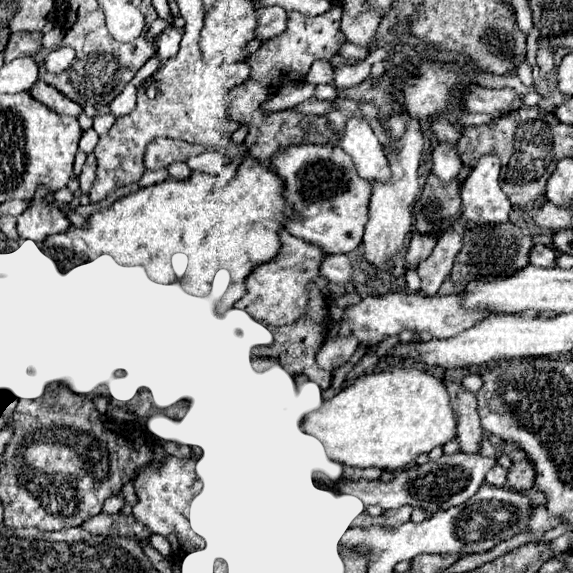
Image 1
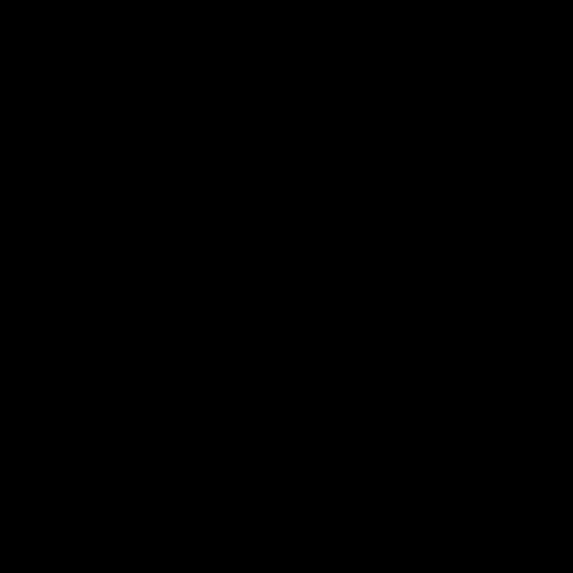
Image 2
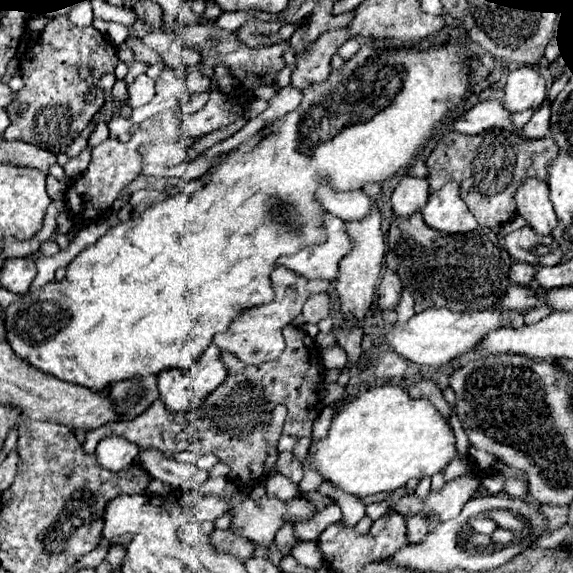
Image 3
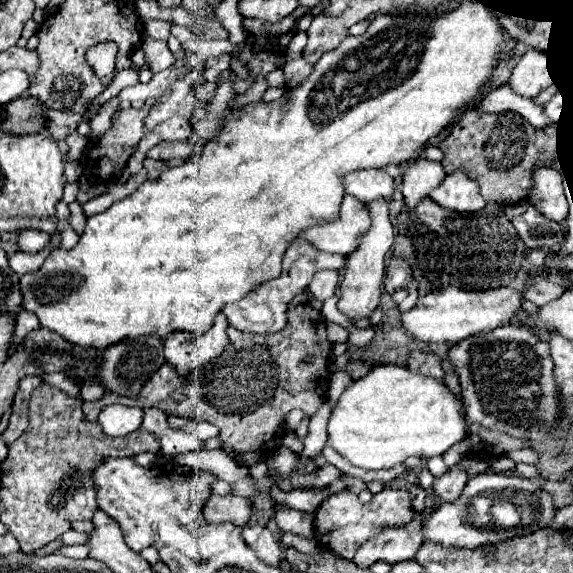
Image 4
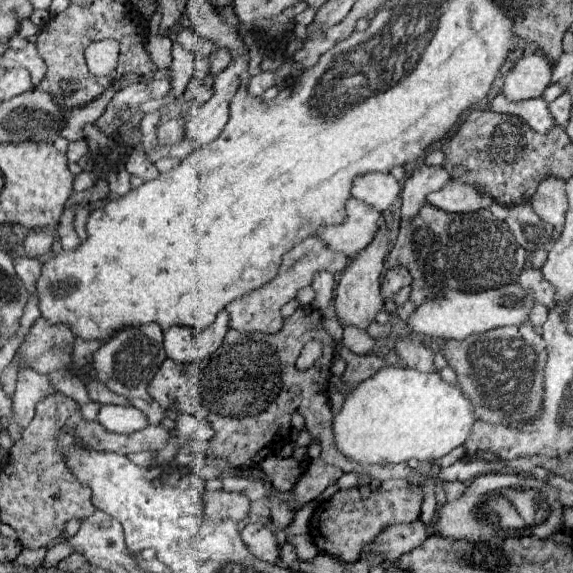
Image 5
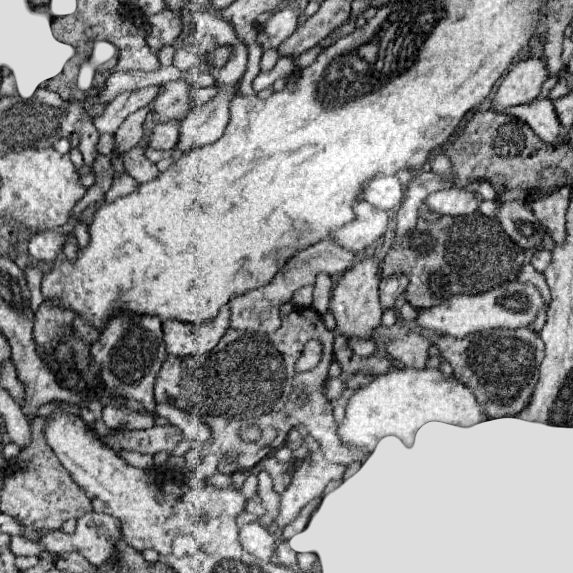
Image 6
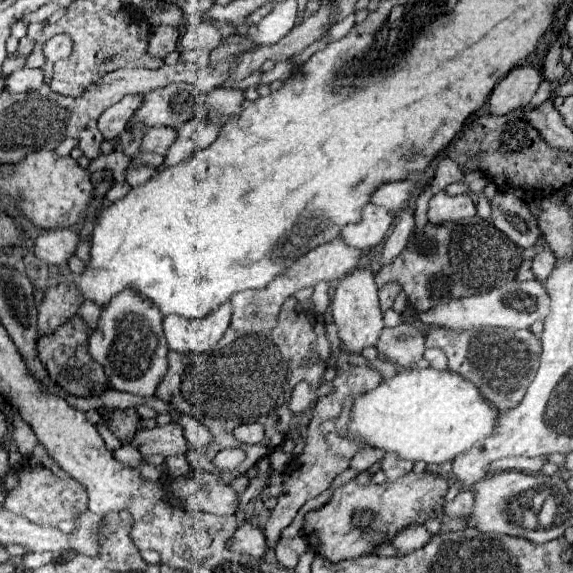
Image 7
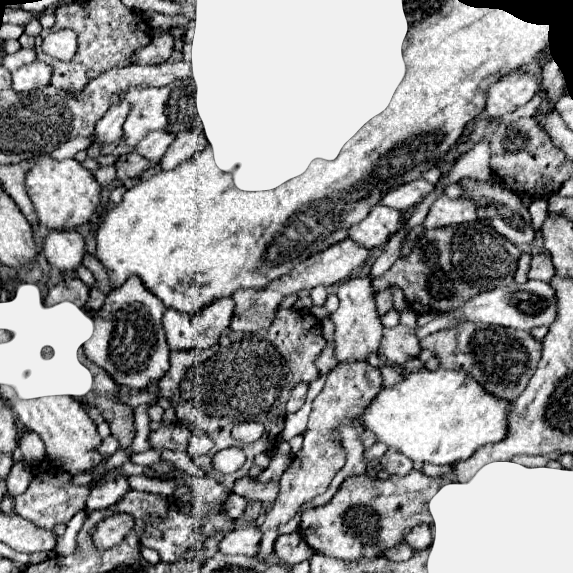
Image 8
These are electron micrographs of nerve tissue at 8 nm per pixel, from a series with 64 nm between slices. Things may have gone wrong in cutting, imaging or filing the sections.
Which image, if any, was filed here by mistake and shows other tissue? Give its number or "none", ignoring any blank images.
none

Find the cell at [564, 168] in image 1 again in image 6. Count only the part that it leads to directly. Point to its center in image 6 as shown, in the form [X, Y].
[551, 209]

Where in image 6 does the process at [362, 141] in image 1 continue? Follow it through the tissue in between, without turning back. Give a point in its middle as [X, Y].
[386, 193]

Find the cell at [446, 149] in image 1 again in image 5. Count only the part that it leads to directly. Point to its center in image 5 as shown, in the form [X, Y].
[425, 179]

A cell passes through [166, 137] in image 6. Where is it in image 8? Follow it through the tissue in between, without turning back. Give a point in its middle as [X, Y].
[157, 143]

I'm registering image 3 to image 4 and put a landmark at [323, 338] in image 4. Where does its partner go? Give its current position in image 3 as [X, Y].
[317, 364]

